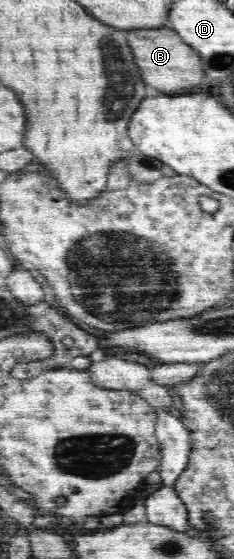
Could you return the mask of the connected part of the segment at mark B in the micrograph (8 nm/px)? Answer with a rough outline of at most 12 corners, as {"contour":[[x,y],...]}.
{"contour":[[166,26],[126,31],[144,83],[210,92],[200,57]]}

